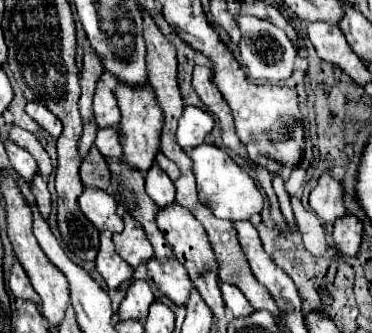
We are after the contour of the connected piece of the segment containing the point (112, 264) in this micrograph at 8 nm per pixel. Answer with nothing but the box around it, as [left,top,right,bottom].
[97,233,133,289]

